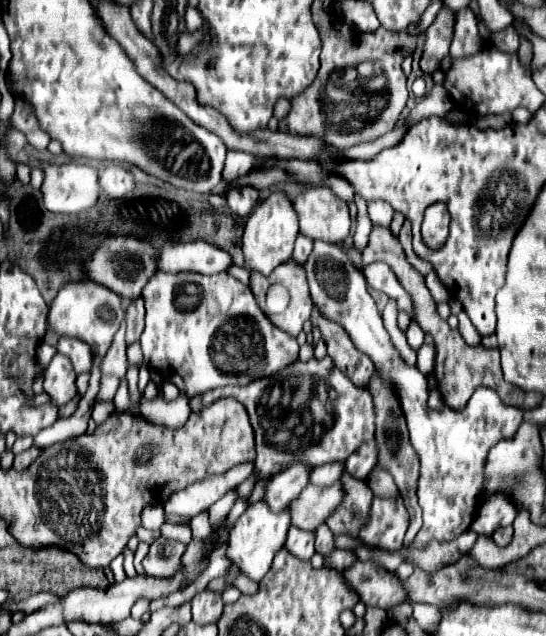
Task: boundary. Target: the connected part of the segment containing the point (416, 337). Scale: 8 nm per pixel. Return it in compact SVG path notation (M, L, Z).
M411 321L409 323L409 327L407 327L407 341L409 341L409 345L413 347L413 349L419 349L421 345L423 345L423 329L419 327L419 323L417 321Z

